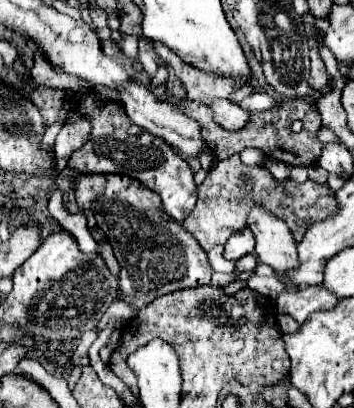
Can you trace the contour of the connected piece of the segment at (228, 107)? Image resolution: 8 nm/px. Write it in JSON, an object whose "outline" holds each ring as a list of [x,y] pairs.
{"outline":[[[227,99],[213,101],[213,105],[209,105],[209,107],[213,109],[213,121],[227,131],[241,129],[241,125],[245,125],[249,121],[249,115],[251,115]]]}

